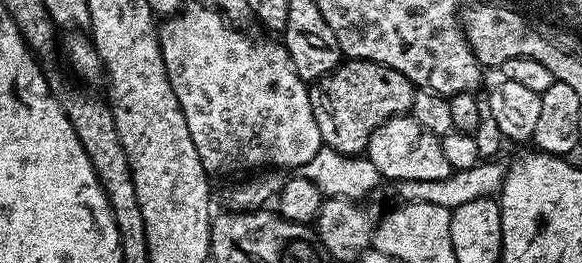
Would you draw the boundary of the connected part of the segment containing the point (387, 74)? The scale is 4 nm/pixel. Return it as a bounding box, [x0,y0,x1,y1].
[309,58,415,156]

